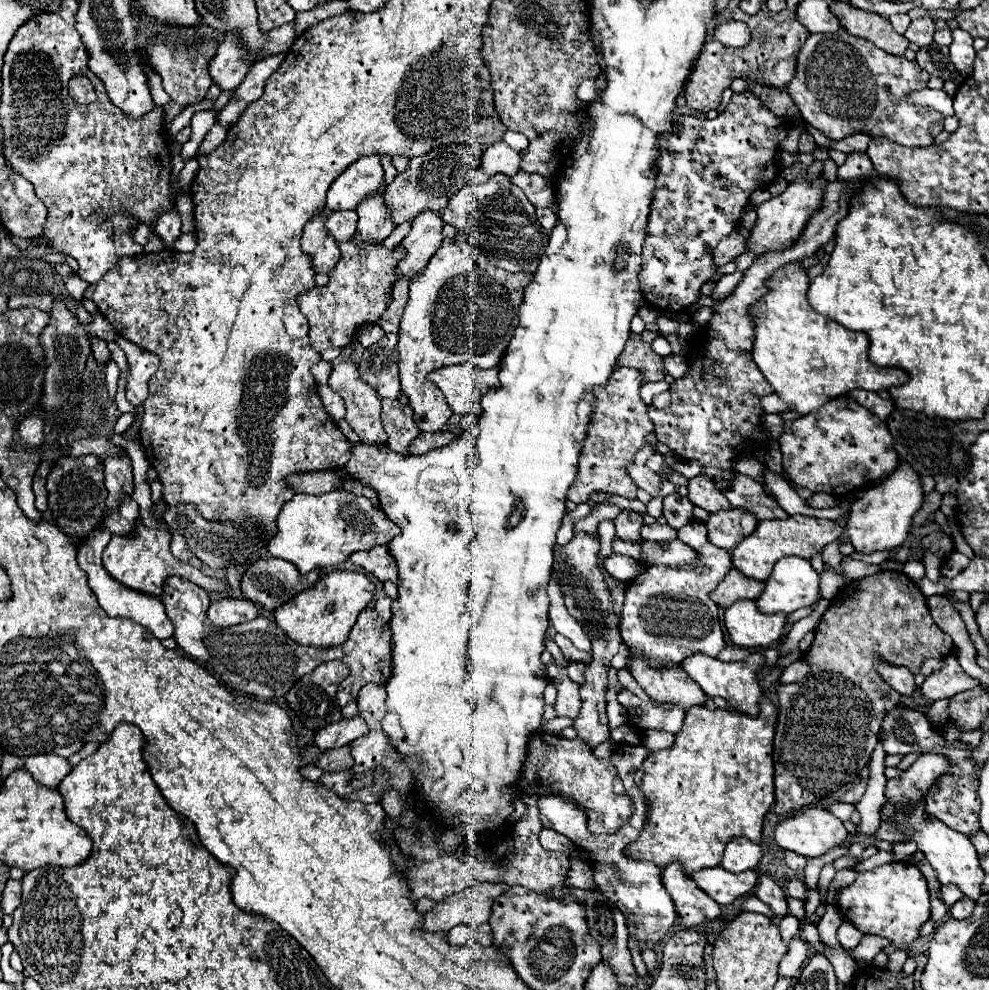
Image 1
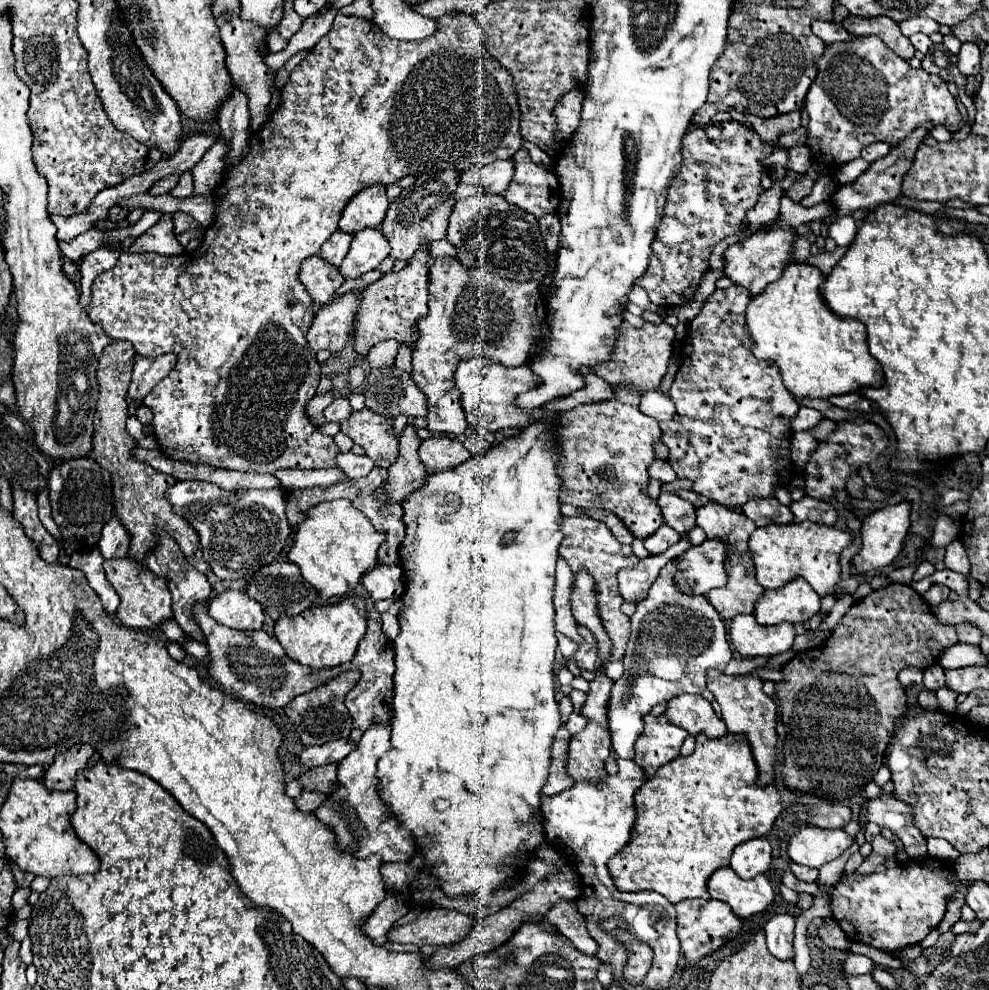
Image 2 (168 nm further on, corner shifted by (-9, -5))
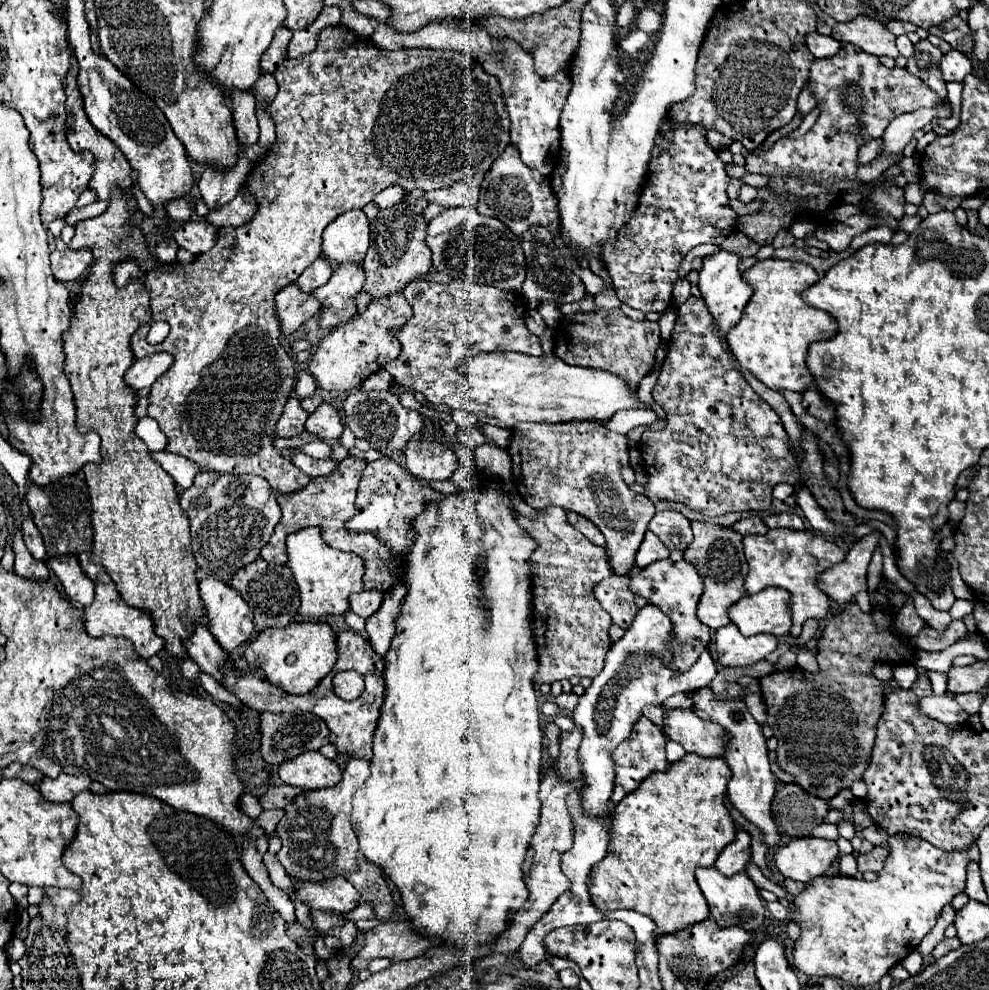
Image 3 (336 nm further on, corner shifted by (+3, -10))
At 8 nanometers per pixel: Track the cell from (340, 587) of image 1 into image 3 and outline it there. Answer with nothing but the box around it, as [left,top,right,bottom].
[244,622,338,694]

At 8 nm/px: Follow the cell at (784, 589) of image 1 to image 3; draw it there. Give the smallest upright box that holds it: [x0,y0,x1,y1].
[728,588,792,636]

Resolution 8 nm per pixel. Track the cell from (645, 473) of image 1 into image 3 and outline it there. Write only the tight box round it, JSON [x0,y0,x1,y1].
[648,510,692,550]

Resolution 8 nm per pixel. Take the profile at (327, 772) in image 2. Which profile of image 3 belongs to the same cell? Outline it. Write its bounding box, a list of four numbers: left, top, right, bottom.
[262,784,304,810]

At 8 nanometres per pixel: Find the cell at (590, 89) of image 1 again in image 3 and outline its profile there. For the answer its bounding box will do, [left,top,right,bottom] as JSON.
[372,19,571,176]

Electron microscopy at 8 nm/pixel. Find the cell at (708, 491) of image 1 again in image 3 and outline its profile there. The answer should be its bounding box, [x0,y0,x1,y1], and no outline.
[684,520,748,630]

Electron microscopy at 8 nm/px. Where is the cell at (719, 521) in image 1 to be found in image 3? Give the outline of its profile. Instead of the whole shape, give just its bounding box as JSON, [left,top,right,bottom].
[632,558,712,672]

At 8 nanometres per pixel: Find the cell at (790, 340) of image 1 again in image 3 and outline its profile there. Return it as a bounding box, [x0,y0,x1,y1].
[726,260,838,392]

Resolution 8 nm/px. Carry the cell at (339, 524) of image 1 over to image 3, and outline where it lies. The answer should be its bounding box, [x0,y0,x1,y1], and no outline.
[286,526,364,618]

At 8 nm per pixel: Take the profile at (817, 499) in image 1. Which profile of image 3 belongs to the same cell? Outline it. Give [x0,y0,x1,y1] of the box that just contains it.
[764,512,804,530]

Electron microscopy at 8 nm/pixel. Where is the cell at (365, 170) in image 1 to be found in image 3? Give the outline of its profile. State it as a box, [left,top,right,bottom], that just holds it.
[322,210,370,270]

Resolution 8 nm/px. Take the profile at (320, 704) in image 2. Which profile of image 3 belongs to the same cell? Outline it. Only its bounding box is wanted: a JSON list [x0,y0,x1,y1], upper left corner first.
[260,712,330,764]

